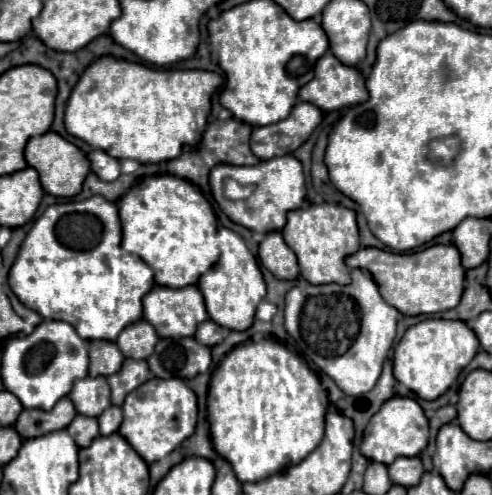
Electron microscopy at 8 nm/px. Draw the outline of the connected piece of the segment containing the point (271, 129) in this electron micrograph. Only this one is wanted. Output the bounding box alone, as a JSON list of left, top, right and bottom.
[252,103,322,159]

